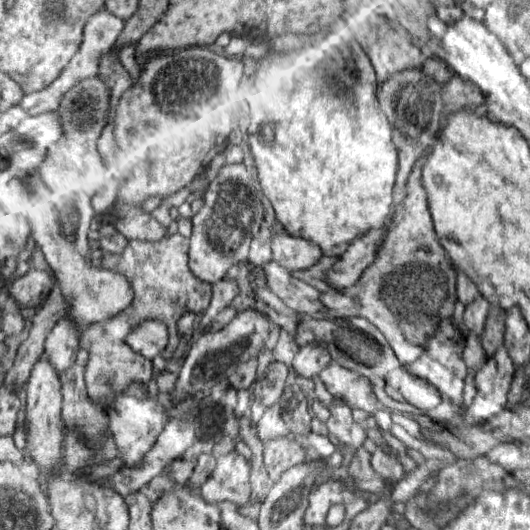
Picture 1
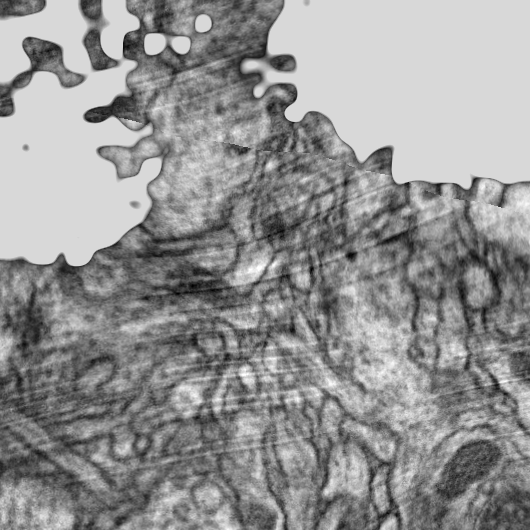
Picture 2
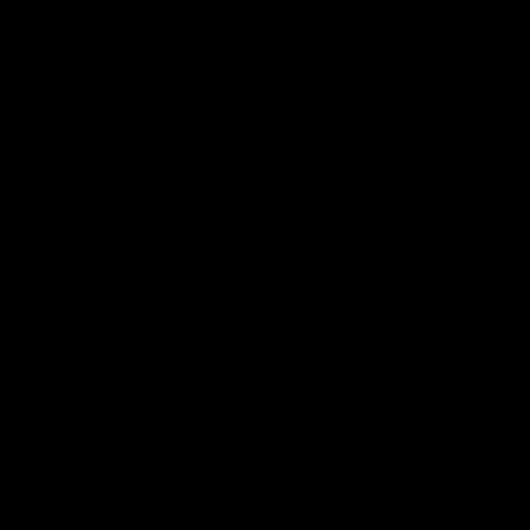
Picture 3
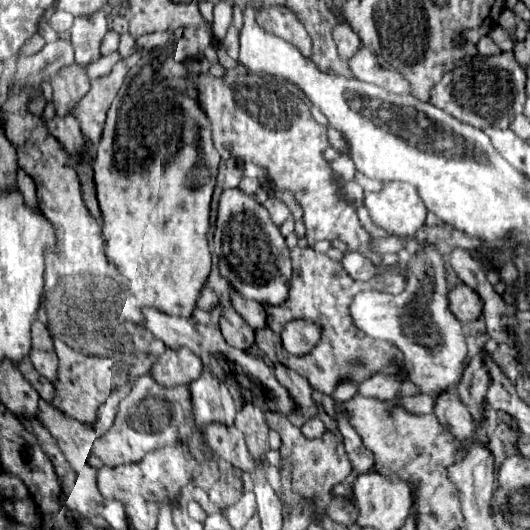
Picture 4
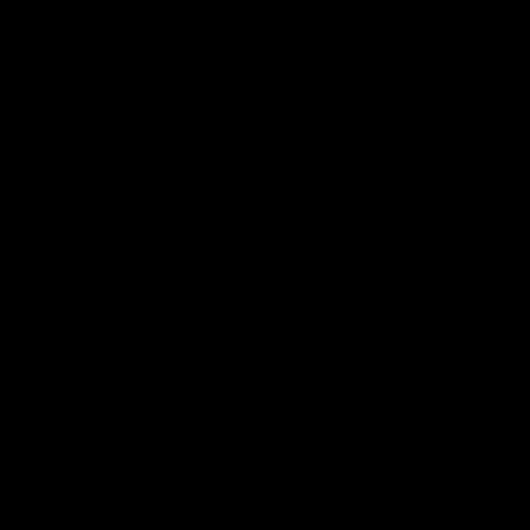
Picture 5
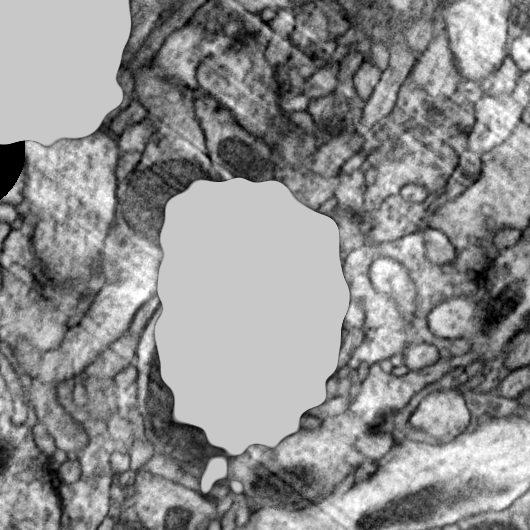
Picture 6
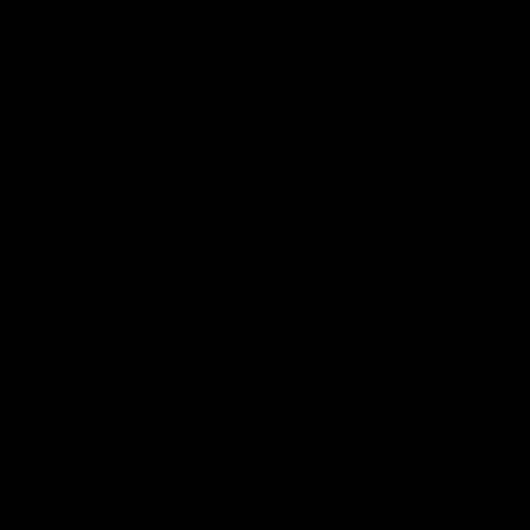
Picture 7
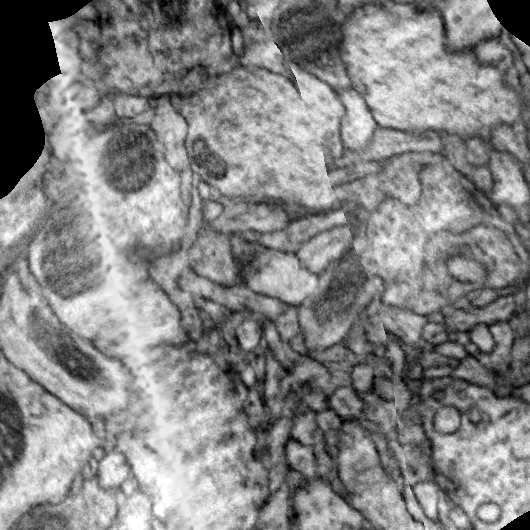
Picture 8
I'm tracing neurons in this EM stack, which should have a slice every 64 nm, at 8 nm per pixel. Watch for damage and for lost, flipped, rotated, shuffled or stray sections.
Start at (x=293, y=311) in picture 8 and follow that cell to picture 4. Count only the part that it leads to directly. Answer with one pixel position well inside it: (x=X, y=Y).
(x=297, y=388)

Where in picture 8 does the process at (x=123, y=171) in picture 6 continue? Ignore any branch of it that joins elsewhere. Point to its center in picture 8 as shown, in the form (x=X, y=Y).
(x=388, y=143)

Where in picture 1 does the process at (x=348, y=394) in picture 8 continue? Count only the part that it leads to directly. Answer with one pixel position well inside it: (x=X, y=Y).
(x=270, y=426)

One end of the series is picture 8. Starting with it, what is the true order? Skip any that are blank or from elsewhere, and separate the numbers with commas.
8, 2, 1, 4, 6

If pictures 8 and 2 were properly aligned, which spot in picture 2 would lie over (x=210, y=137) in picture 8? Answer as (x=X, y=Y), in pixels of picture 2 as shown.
(x=261, y=110)

